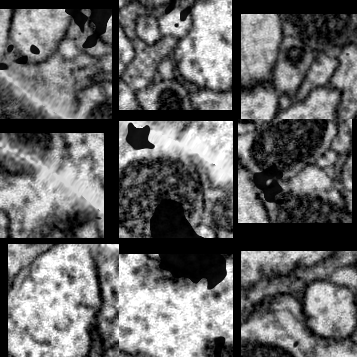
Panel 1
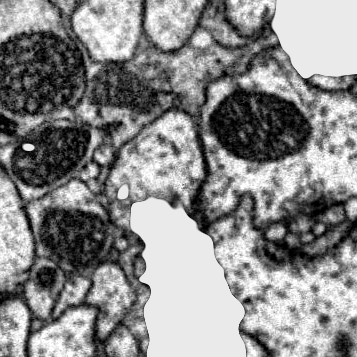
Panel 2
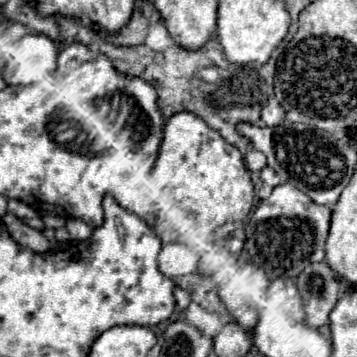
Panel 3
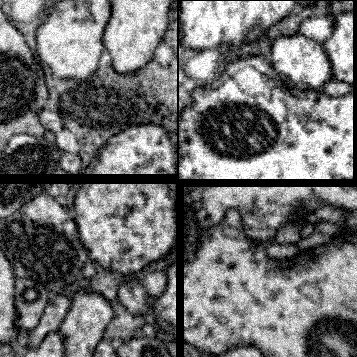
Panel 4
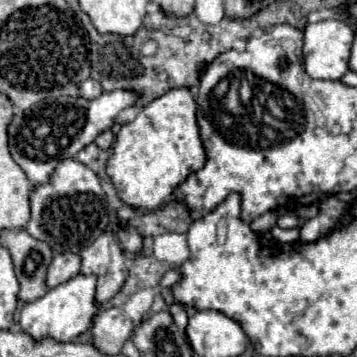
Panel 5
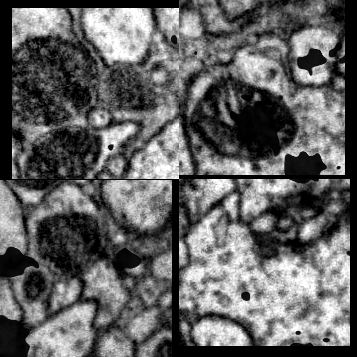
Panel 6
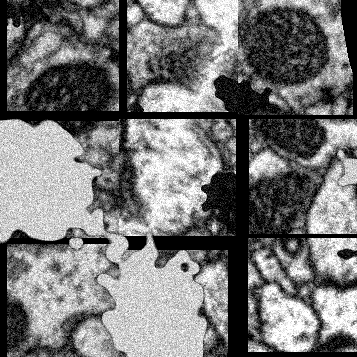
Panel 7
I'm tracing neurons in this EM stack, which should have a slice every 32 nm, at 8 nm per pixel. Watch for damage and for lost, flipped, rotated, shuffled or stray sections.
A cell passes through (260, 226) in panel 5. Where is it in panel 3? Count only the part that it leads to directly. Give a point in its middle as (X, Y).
(78, 231)

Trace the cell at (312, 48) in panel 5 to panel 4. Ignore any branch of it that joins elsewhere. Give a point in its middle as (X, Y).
(303, 63)

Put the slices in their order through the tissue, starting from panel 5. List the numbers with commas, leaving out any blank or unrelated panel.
5, 6, 3, 2, 1, 7, 4

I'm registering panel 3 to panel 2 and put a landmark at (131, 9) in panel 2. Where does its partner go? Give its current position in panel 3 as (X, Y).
(228, 13)

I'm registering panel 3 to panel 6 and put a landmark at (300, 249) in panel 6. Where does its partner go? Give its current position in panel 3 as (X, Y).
(45, 256)

